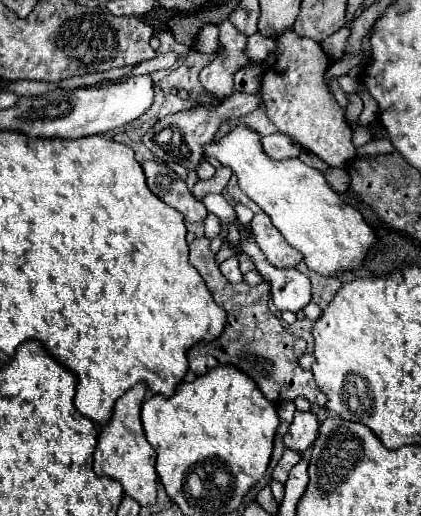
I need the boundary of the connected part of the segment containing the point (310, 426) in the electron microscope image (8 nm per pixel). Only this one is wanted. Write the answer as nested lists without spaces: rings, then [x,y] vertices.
[[[295,412],[295,418],[289,426],[289,432],[283,436],[287,448],[305,452],[317,438],[319,418],[313,412]]]

